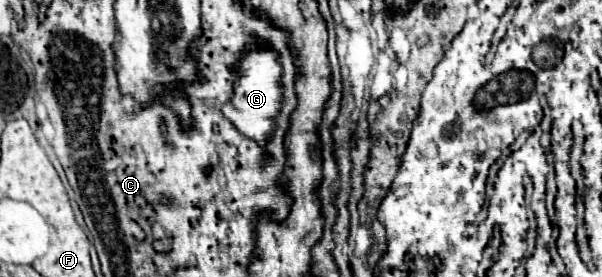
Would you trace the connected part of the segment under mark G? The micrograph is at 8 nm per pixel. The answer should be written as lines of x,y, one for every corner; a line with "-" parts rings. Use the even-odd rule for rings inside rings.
250,47
240,63
240,79
234,87
234,97
224,105
224,115
240,129
242,135
256,139
260,145
266,143
266,139
272,135
274,129
274,117
280,109
282,89
280,89
280,73
282,67
276,61
276,53
272,51
256,51
256,47

